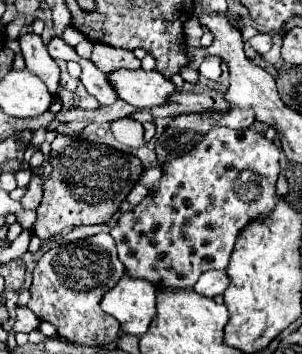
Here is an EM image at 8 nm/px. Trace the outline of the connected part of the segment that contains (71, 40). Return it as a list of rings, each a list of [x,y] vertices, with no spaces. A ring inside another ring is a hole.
[[[69,26],[65,32],[63,32],[63,36],[61,36],[67,44],[71,44],[71,46],[77,46],[79,42],[85,42],[87,38],[85,38],[85,34],[81,34],[81,30],[73,30],[73,26]]]

